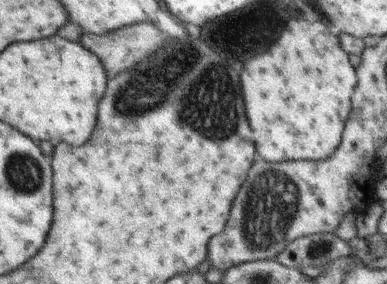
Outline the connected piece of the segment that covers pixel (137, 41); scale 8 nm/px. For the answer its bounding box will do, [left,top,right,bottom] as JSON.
[80,22,168,76]

